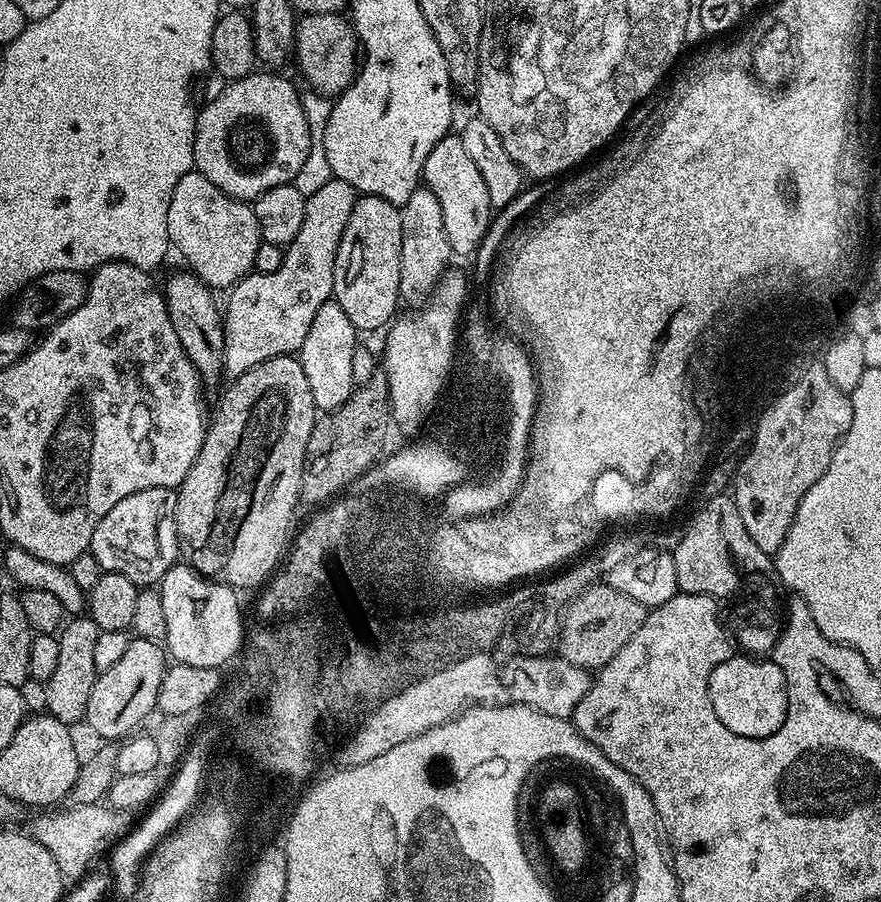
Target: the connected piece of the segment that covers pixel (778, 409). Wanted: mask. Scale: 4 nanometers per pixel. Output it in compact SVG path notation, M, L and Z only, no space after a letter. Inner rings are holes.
M813 373L804 376L796 387L791 387L773 400L759 413L758 418L760 421L754 424L750 447L742 456L744 461L740 460L735 469L730 495L736 501L738 514L742 514L742 526L746 526L750 538L758 542L763 552L775 554L794 522L806 490L810 490L810 486L814 486L814 482L818 482L818 478L826 474L826 466L830 466L830 458L836 445L840 443L840 437L847 432L852 421L852 402L849 393L838 390L827 375Z

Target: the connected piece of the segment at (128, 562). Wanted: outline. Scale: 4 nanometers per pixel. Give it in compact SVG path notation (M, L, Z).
M170 488L138 490L113 506L110 514L98 522L92 535L91 554L98 558L101 572L126 574L138 586L159 582L181 555L176 536L176 494Z

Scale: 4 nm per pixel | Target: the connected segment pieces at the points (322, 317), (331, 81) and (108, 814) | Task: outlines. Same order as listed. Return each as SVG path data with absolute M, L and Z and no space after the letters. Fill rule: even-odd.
M335 299L318 306L318 314L314 314L314 322L310 322L310 331L306 334L306 342L302 342L298 359L302 370L306 370L310 394L314 394L314 402L321 413L327 414L342 407L350 398L354 387L350 369L357 343L357 330Z
M313 12L301 15L296 26L294 60L300 63L300 72L308 79L307 87L329 98L345 92L358 71L358 37L351 23L342 17L334 12Z
M103 803L65 809L58 814L50 814L34 821L31 831L36 840L42 842L46 850L50 850L50 854L58 862L65 881L79 882L91 869L90 864L104 850L109 851L130 832L134 818L131 813L118 811Z

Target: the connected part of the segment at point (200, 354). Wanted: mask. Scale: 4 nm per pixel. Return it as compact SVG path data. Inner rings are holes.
M191 270L176 272L165 284L164 307L168 309L168 317L174 326L174 334L178 334L178 342L190 358L194 370L200 375L205 385L216 384L224 372L224 318L222 308L216 305L213 289L203 284Z

